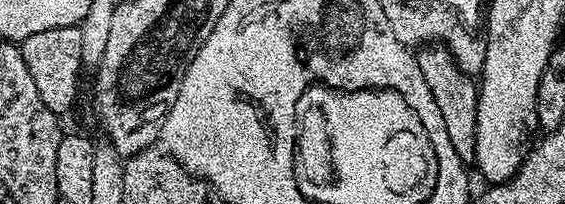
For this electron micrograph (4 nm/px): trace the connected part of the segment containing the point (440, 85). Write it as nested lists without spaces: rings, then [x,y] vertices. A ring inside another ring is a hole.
[[[423,46],[417,52],[418,71],[424,73],[426,88],[434,98],[434,110],[440,113],[442,127],[448,129],[448,141],[452,141],[452,149],[456,149],[456,157],[460,157],[463,164],[470,165],[474,161],[474,146],[476,145],[474,134],[476,133],[479,84],[458,68],[445,46],[432,46],[436,47]]]

